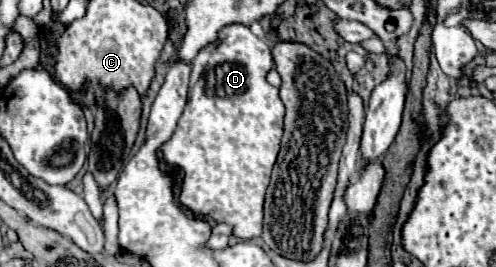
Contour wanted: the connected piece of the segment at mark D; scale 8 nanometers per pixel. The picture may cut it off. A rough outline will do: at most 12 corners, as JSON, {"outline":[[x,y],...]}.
{"outline":[[270,46],[192,62],[164,160],[180,202],[250,240],[284,130]]}

